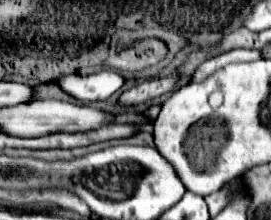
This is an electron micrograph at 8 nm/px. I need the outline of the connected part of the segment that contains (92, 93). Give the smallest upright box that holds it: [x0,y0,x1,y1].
[58,70,124,100]

